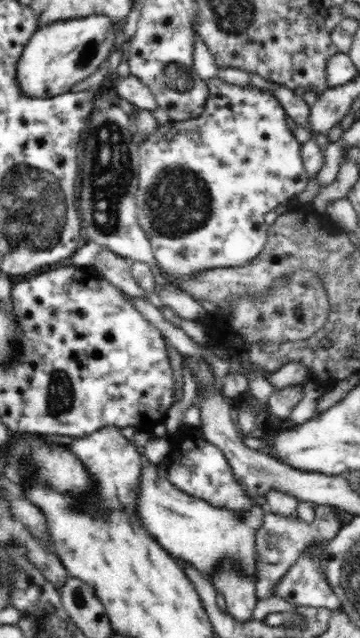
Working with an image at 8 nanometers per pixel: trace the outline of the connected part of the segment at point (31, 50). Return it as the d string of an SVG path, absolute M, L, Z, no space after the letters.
M89 16L41 25L17 62L17 83L23 94L51 98L85 80L115 51L115 29L107 16Z

